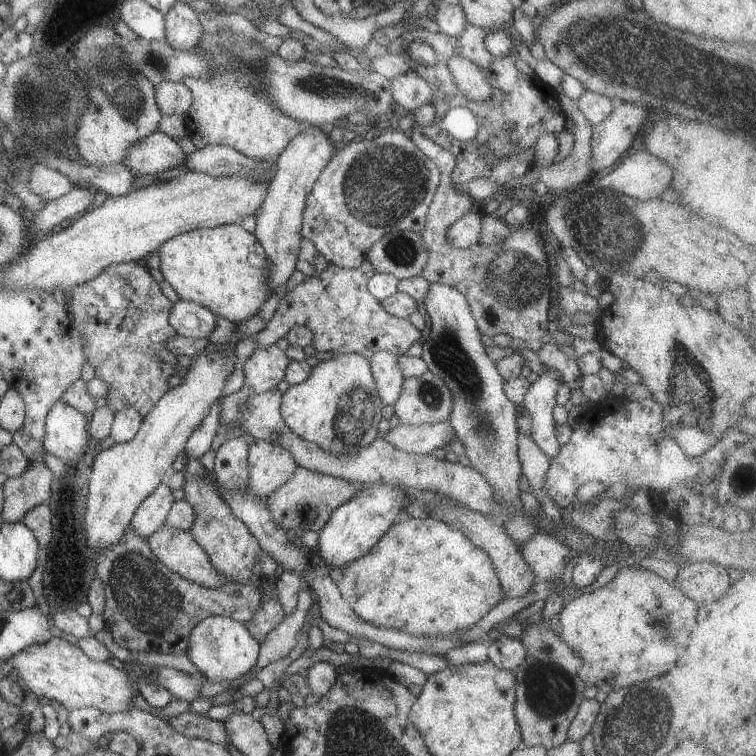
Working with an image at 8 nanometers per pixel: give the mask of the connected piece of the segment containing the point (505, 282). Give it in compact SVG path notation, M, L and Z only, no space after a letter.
M415 124L407 132L419 150L440 170L438 185L427 206L425 224L420 232L423 248L427 252L421 276L429 284L444 284L464 294L481 335L503 333L524 345L541 338L551 327L547 321L551 293L547 255L543 252L544 242L539 238L538 229L530 224L514 228L500 245L485 246L477 242L464 249L454 247L446 239L447 230L455 220L473 210L472 198L451 182L450 174L455 159L453 153L425 138Z

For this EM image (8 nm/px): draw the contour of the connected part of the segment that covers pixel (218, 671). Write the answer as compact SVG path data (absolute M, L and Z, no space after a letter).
M211 615L202 618L190 630L185 655L207 681L218 683L246 675L256 663L259 645L243 623L229 617Z

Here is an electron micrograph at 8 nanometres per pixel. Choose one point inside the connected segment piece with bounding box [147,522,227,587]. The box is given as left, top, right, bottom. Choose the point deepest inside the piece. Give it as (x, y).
(175, 548)

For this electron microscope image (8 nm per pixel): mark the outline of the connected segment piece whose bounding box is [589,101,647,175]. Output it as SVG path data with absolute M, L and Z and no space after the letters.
M620 101L603 120L591 126L589 164L593 175L608 170L621 159L631 141L640 136L639 128L645 120L645 108Z

